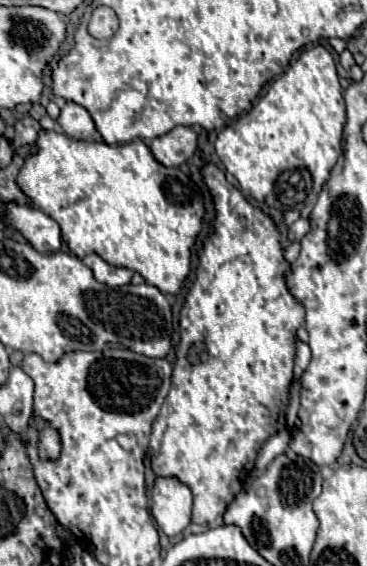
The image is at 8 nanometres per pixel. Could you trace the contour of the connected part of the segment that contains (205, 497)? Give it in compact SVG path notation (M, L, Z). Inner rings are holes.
M206 164L202 170L202 180L206 188L212 194L214 200L214 220L212 220L212 234L206 238L198 252L198 268L196 268L196 280L186 296L184 308L180 310L180 342L176 346L176 360L174 360L174 372L172 372L172 388L162 404L160 414L156 416L152 424L152 436L150 436L150 462L152 470L156 476L162 478L178 478L182 484L186 484L192 490L194 496L194 510L192 510L192 522L194 524L214 524L224 516L224 508L232 504L236 498L236 492L240 492L242 484L246 482L248 474L254 468L254 460L258 456L258 450L262 444L274 436L276 432L286 428L286 408L288 408L288 394L290 394L290 384L294 378L294 360L296 360L296 330L304 324L304 306L292 296L288 284L286 284L286 274L290 272L290 262L284 258L284 248L280 242L280 232L276 222L262 212L258 206L250 204L250 200L232 184L226 180L224 172L216 164Z

